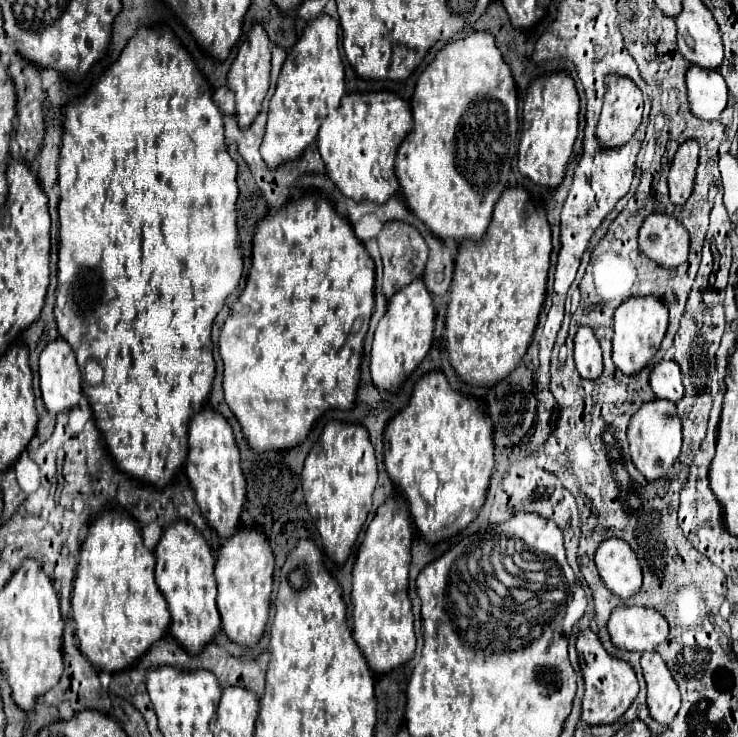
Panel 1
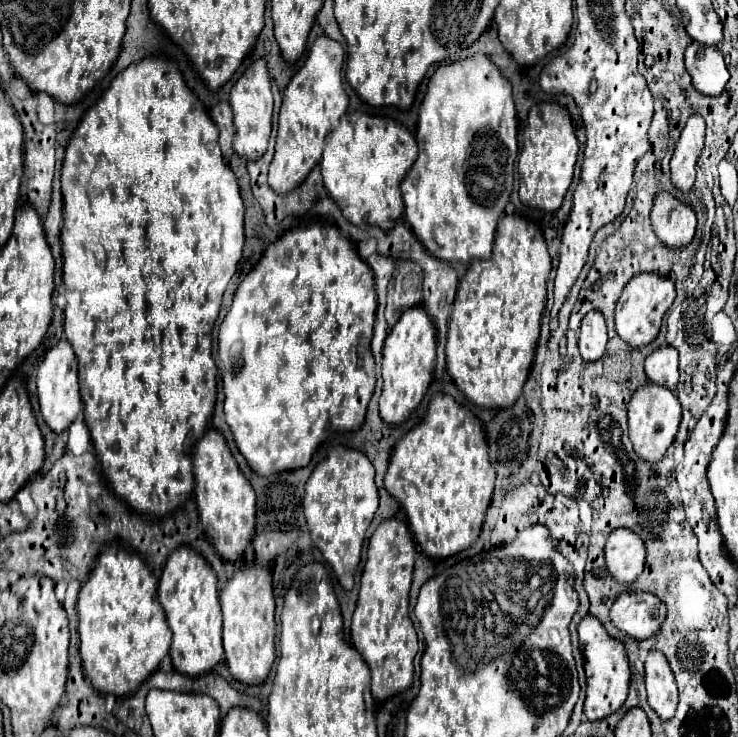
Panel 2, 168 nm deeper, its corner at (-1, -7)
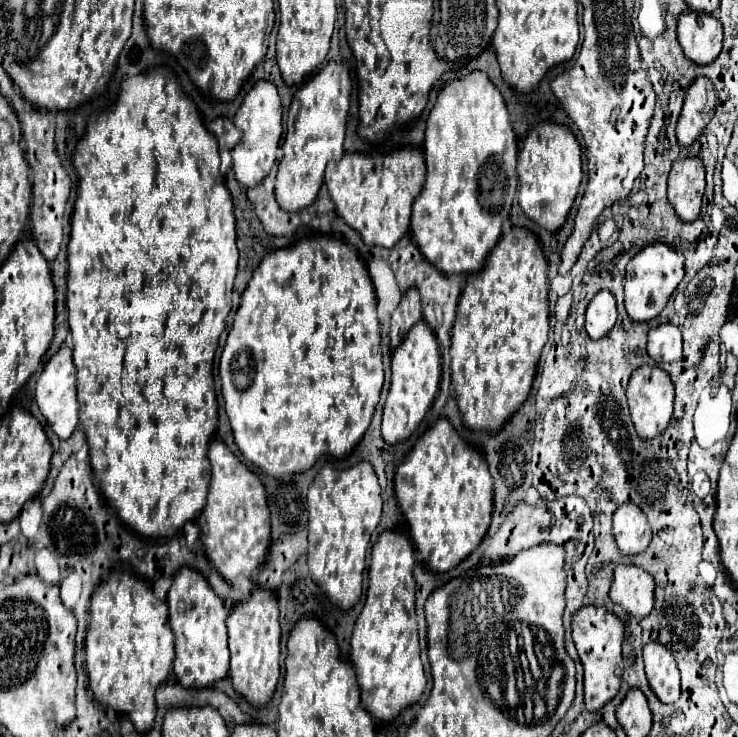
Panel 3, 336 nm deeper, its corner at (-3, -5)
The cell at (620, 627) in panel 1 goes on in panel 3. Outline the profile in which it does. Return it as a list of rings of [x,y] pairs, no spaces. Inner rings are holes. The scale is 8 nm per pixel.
[[[619,564],[611,584],[611,600],[637,618],[649,616],[655,604],[653,576],[639,566]]]

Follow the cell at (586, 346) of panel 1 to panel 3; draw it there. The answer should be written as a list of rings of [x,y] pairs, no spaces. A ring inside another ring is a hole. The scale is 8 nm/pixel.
[[[599,290],[587,306],[585,314],[585,330],[591,340],[603,338],[617,320],[617,304],[615,296],[609,290]]]

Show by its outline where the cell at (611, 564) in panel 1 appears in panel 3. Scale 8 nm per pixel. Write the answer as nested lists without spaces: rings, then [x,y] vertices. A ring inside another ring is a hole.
[[[623,502],[613,514],[613,536],[623,554],[639,554],[651,542],[651,526],[639,506]]]

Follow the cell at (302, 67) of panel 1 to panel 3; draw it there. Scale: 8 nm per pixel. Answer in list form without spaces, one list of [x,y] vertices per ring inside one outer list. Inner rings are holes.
[[[337,60],[313,74],[293,96],[287,114],[287,132],[283,144],[283,160],[277,170],[275,198],[285,212],[297,212],[311,206],[323,184],[323,172],[329,160],[341,160],[345,154],[345,118],[349,112],[351,80],[347,66]]]

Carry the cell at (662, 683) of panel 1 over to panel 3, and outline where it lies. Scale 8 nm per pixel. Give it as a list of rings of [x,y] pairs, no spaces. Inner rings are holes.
[[[647,642],[643,646],[643,658],[645,658],[645,672],[649,678],[649,684],[657,698],[663,704],[675,704],[679,700],[679,668],[669,648],[665,648],[661,642]]]

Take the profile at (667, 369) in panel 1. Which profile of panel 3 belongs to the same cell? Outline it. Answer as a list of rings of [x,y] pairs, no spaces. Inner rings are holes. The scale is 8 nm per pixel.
[[[659,324],[649,330],[647,352],[655,362],[675,362],[681,358],[681,330],[673,324]]]

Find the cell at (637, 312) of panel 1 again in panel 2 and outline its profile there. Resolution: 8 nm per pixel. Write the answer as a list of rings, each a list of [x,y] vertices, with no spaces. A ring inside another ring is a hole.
[[[637,274],[621,292],[621,298],[617,300],[615,308],[615,330],[617,336],[629,346],[629,348],[643,348],[649,346],[659,330],[665,312],[675,300],[675,286],[669,278],[659,274]]]

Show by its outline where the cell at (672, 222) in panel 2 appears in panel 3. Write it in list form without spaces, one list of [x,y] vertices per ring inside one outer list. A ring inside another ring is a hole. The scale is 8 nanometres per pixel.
[[[699,156],[675,160],[669,172],[669,202],[681,220],[693,222],[699,216],[705,190],[705,166]]]

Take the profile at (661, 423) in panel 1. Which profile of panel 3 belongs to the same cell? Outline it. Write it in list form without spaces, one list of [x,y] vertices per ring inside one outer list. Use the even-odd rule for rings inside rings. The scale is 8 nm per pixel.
[[[641,366],[631,374],[629,386],[627,386],[627,400],[631,408],[631,418],[635,422],[635,430],[639,436],[659,436],[667,428],[673,414],[673,398],[675,398],[673,382],[663,368]]]

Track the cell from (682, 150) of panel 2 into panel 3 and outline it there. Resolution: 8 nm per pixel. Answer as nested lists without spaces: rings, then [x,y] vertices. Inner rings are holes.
[[[707,76],[695,78],[685,94],[683,110],[677,122],[679,144],[689,146],[707,128],[717,106],[717,90]]]

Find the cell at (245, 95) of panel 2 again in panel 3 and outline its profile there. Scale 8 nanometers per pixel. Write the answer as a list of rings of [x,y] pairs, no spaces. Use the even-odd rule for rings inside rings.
[[[259,80],[247,94],[245,100],[235,114],[235,126],[241,130],[241,138],[231,150],[233,170],[239,186],[253,188],[257,186],[271,170],[275,162],[275,154],[283,136],[283,118],[281,118],[281,102],[277,96],[277,88],[273,82]]]

